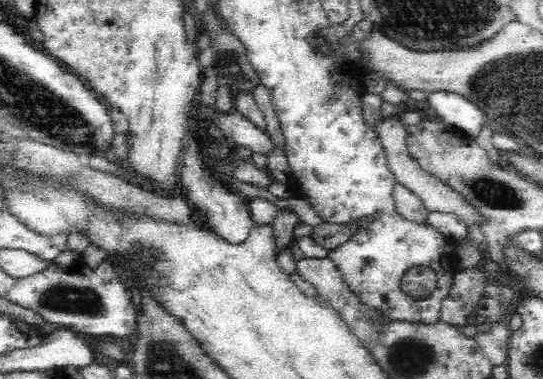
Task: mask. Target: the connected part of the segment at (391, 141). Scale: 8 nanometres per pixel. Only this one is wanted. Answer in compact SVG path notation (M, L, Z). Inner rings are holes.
M396 113L392 116L376 116L373 119L364 119L364 123L372 133L376 134L376 139L380 142L382 152L384 152L384 162L390 170L390 174L394 178L394 183L409 189L416 197L420 198L426 211L432 213L442 213L442 215L450 215L460 222L460 225L470 227L481 227L483 231L484 226L490 226L492 219L483 214L478 207L468 203L468 200L455 188L450 187L446 183L442 183L430 171L426 171L416 160L412 159L410 152L407 150L407 127Z

